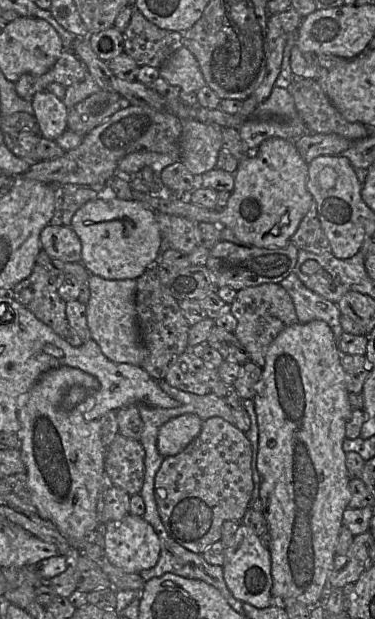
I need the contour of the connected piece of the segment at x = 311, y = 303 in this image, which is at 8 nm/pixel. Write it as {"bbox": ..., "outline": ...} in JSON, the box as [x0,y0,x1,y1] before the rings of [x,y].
{"bbox":[280,272,343,348],"outline":[[[295,272],[289,274],[280,282],[293,300],[299,323],[322,320],[331,328],[339,348],[339,341],[343,334],[340,323],[341,312],[336,303],[308,289]]]}

